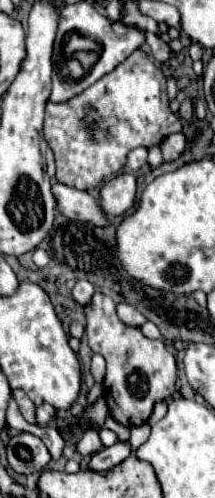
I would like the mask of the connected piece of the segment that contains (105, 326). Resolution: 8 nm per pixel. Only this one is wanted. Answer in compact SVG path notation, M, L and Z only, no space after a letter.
M94 293L90 303L84 305L86 335L94 353L106 359L104 397L110 415L124 427L138 427L148 421L154 403L174 393L176 383L176 357L166 349L162 339L146 339L138 327L120 323L114 301L104 293Z

